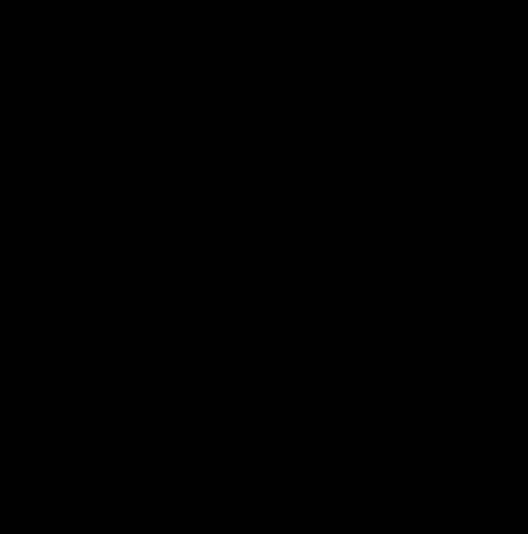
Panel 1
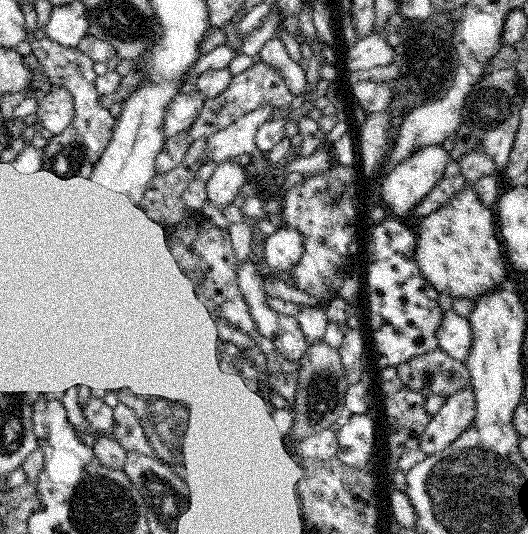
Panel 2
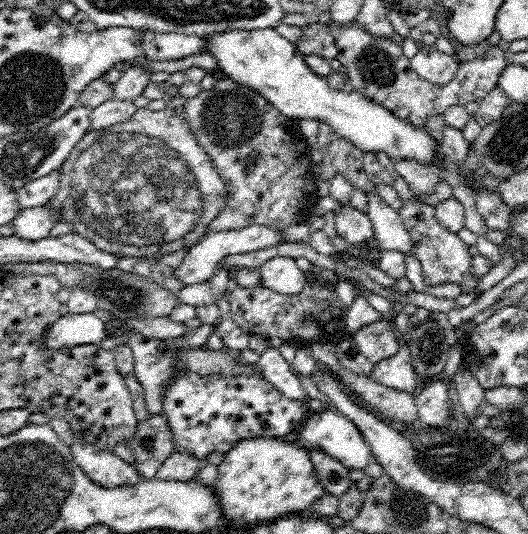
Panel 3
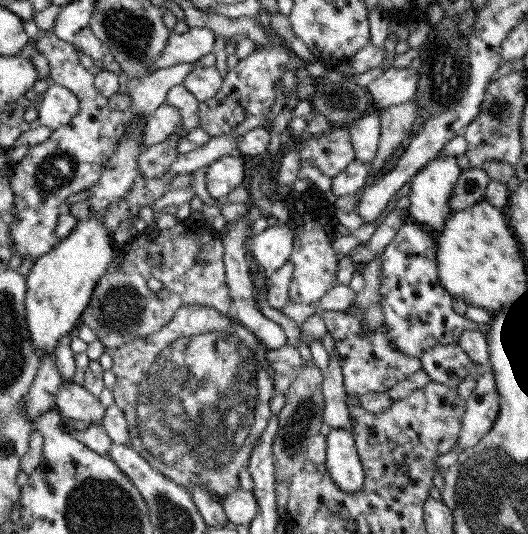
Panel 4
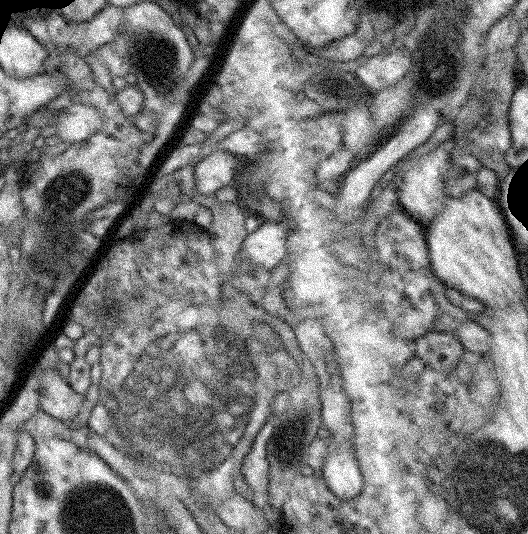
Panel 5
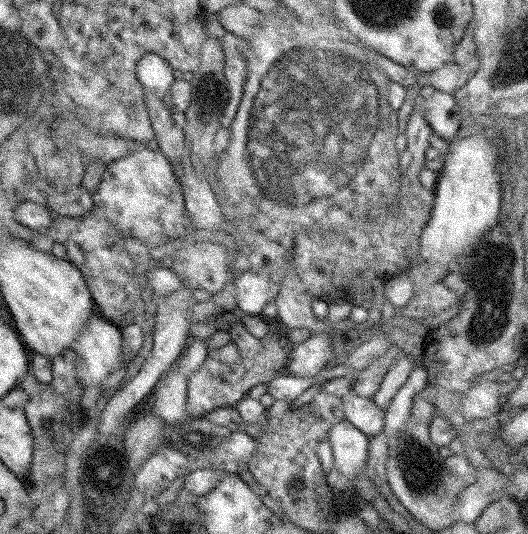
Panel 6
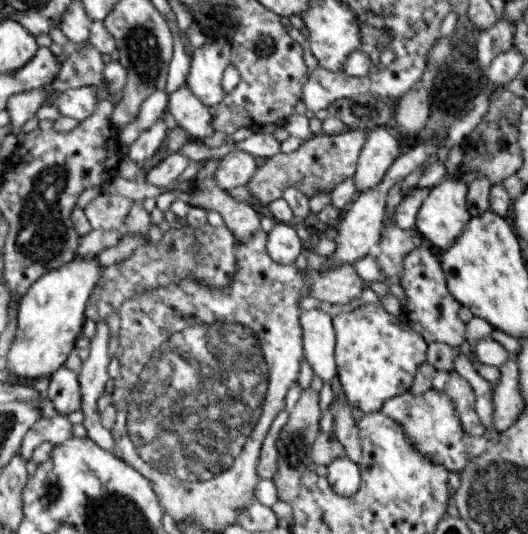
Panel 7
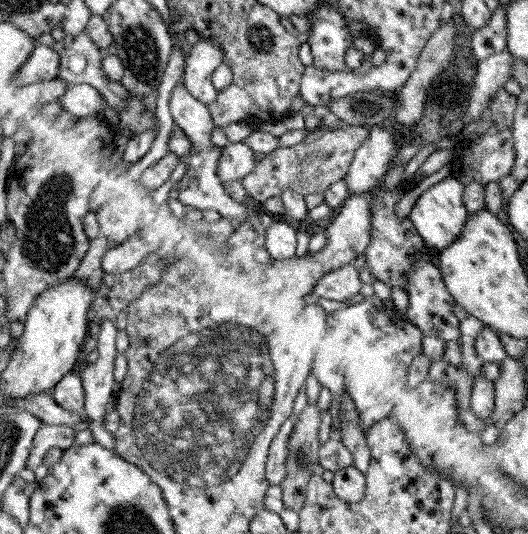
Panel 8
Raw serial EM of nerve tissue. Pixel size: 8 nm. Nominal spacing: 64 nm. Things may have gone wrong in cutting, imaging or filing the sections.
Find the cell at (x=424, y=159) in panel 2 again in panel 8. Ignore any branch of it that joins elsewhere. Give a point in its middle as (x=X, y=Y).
(x=440, y=216)

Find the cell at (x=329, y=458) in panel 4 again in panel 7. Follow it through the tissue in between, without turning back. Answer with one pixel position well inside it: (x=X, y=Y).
(x=344, y=476)

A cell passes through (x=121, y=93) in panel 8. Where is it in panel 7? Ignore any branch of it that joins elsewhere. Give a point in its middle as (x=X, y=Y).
(x=85, y=68)

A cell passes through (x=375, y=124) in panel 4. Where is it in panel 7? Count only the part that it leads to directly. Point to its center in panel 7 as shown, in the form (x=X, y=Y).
(x=381, y=150)

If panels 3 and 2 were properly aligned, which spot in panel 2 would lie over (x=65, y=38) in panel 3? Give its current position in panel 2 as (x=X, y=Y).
(x=52, y=478)

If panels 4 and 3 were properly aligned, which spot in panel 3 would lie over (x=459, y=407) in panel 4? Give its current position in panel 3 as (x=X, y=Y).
(x=113, y=453)

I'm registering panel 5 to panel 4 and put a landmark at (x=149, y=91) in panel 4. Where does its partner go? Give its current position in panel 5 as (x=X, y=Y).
(x=170, y=112)

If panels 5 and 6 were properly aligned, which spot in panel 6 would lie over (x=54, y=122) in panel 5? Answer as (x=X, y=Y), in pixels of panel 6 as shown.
(x=510, y=396)

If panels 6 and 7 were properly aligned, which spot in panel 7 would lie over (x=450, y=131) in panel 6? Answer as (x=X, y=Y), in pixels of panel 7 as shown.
(x=61, y=375)

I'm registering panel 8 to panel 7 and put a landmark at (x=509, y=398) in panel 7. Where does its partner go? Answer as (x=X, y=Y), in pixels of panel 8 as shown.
(x=504, y=393)

